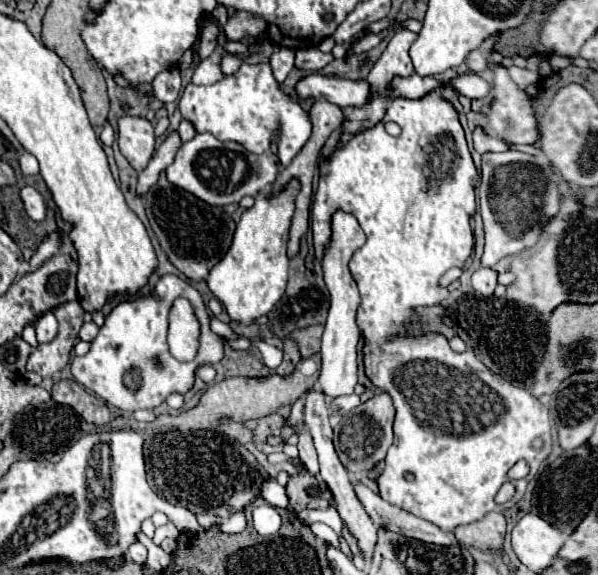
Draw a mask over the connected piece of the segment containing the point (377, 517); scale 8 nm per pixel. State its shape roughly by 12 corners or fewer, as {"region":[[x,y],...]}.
{"region":[[354,483],[378,527],[422,543],[452,545],[436,525]]}

